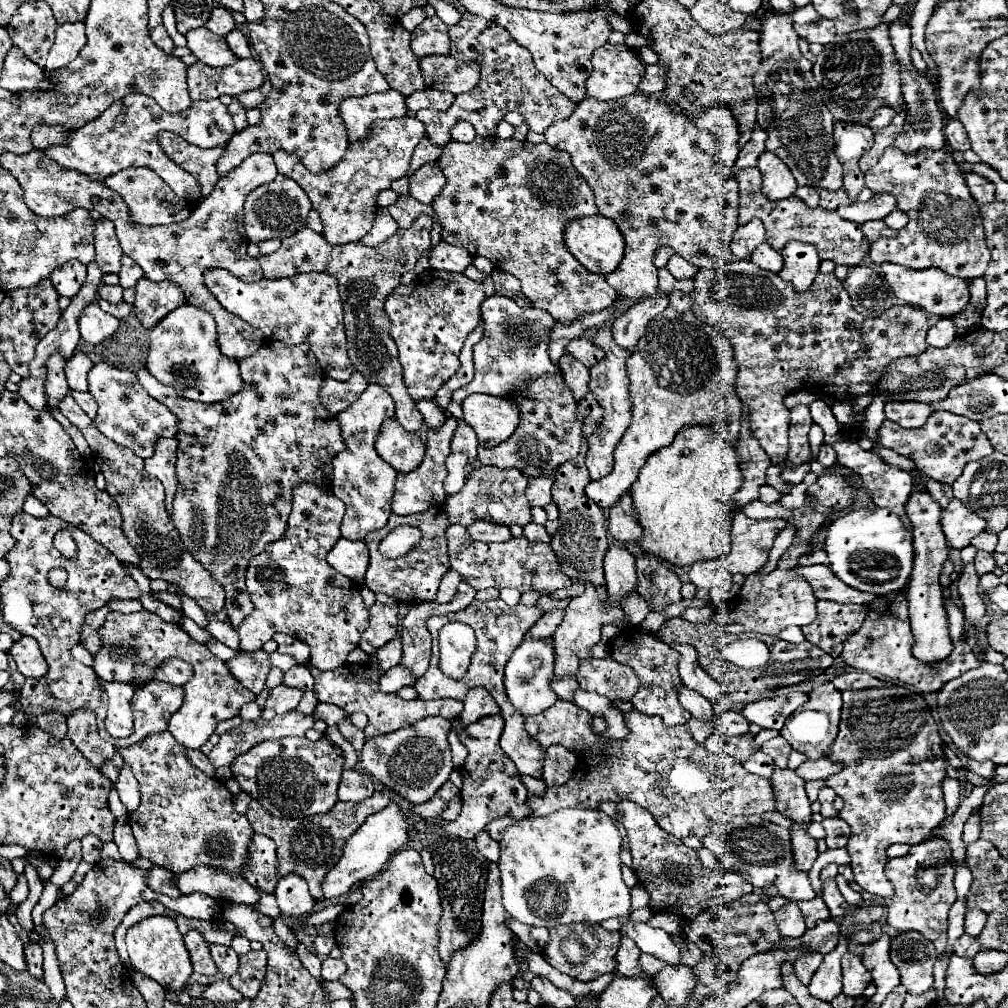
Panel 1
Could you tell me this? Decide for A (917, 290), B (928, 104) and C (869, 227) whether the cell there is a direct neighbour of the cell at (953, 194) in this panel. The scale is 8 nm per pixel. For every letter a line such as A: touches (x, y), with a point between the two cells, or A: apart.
A: touches (927, 268)
B: touches (917, 150)
C: touches (885, 236)

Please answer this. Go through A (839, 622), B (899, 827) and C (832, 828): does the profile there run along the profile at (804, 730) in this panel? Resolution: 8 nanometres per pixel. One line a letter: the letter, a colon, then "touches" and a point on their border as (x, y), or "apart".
A: apart
B: touches (840, 715)
C: apart

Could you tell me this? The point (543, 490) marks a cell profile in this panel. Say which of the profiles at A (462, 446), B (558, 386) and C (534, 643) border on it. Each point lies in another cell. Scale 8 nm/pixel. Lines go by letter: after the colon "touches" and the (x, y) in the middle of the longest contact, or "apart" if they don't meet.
A: apart
B: touches (541, 475)
C: apart

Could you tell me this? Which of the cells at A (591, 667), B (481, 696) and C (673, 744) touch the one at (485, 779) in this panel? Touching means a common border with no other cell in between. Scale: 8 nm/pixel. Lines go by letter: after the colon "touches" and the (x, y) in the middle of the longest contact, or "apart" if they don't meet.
A: apart
B: touches (477, 720)
C: touches (528, 805)

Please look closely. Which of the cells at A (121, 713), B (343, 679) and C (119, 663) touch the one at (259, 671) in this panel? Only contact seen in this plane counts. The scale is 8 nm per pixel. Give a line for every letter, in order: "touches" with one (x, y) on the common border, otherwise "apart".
A: apart
B: apart
C: touches (239, 680)

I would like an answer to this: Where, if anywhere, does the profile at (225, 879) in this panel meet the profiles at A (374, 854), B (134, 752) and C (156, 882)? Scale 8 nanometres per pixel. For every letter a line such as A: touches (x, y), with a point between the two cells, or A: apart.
A: apart
B: touches (210, 866)
C: touches (177, 886)

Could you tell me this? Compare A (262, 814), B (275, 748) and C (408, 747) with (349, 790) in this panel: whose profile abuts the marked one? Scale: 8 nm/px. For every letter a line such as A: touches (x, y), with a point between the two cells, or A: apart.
A: touches (358, 801)
B: touches (338, 784)
C: touches (367, 772)

